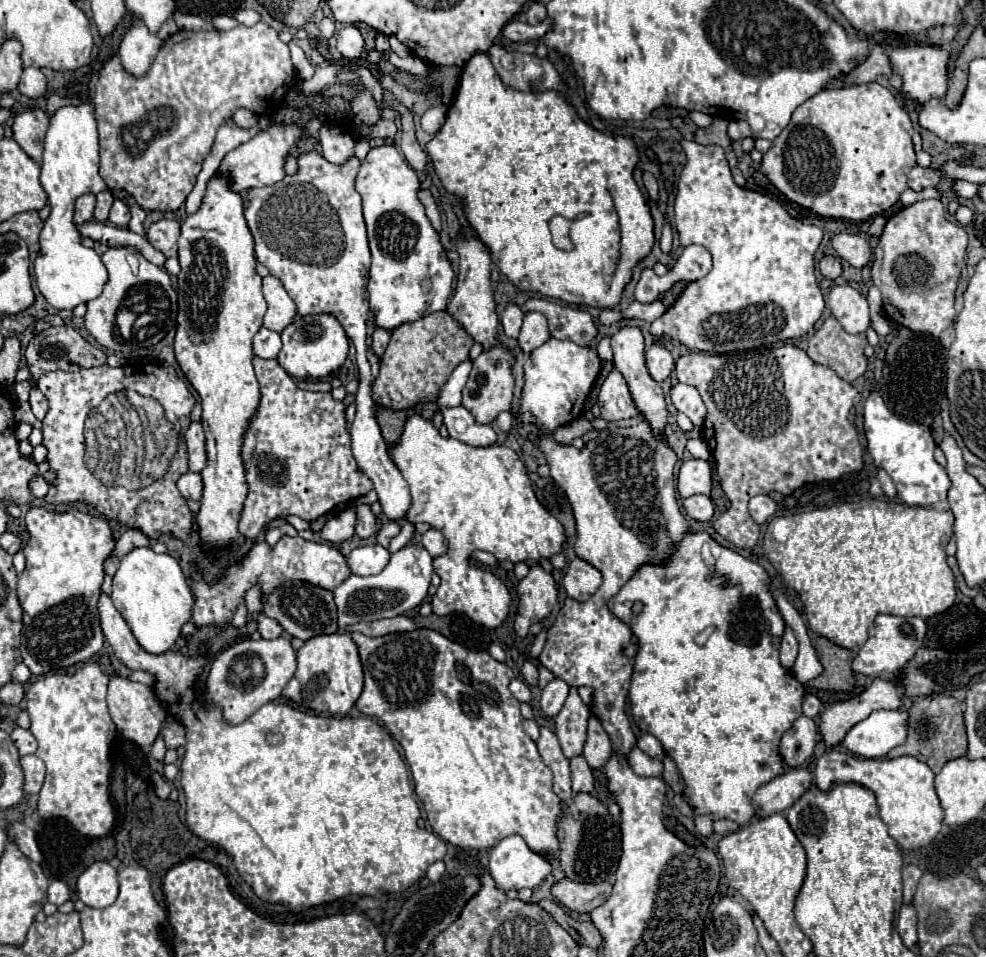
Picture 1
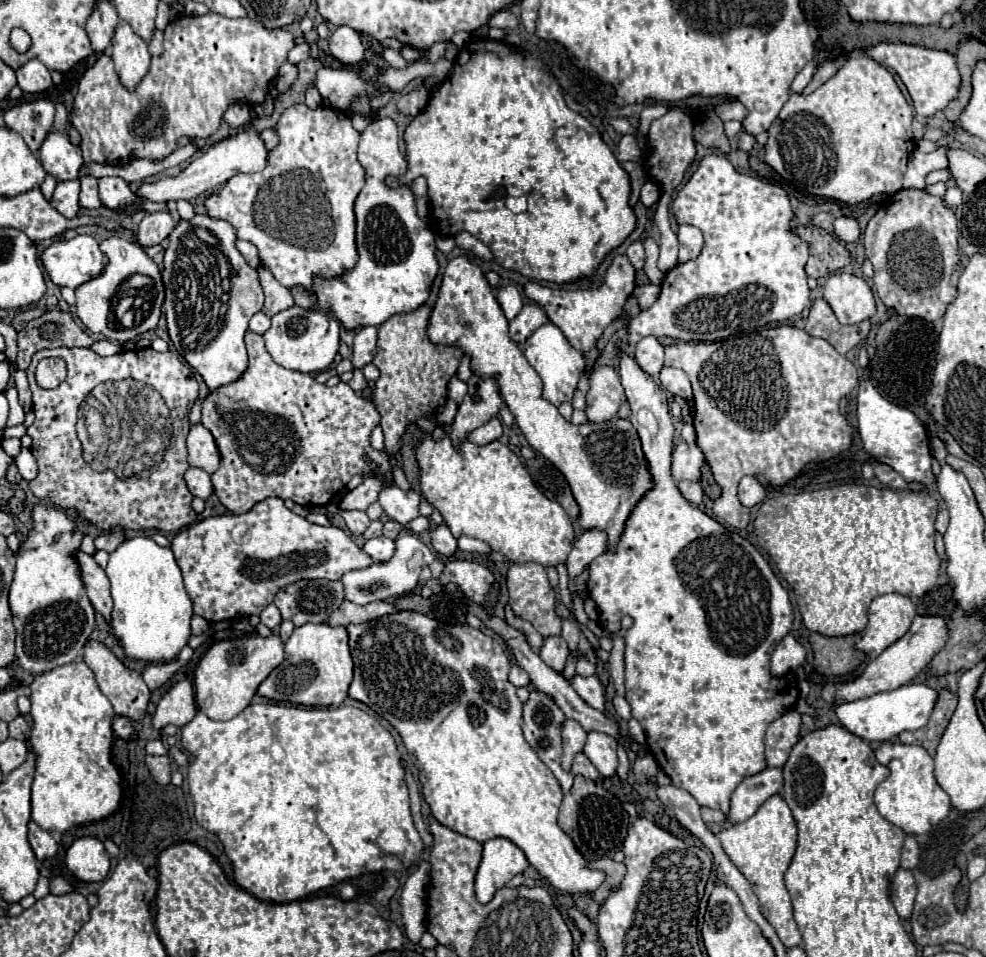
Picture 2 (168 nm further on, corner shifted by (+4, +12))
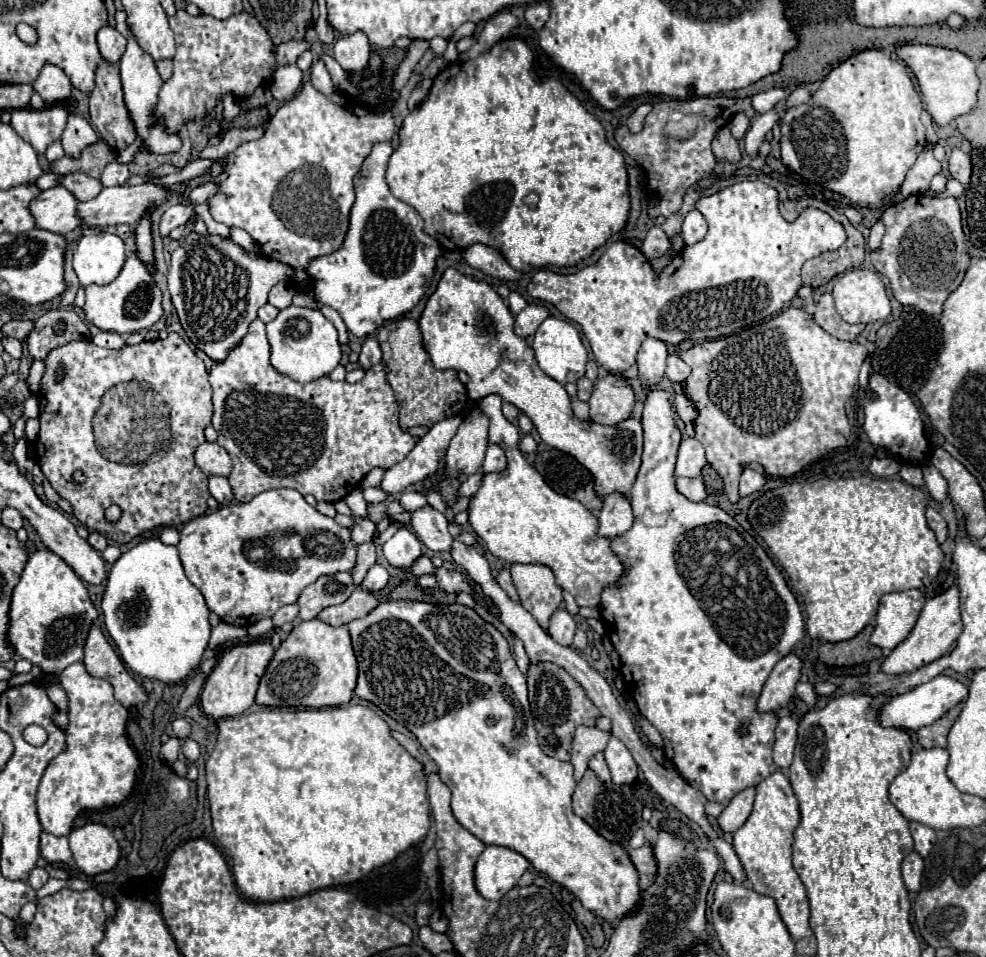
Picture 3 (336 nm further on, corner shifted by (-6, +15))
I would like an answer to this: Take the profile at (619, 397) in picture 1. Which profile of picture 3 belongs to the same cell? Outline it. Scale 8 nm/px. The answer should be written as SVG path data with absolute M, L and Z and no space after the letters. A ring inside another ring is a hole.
M606 375L596 381L588 401L590 421L598 425L618 425L630 417L634 401L634 391L628 383L616 383L614 377Z

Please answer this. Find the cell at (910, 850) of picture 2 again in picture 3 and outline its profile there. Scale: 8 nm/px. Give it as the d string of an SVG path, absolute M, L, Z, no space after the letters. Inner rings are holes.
M916 821L910 823L910 833L912 833L912 839L914 839L914 851L920 853L922 857L926 857L936 843L936 833L930 827L916 823Z

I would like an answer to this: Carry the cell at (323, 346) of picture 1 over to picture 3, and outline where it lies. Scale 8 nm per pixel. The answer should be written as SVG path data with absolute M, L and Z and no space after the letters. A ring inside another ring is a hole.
M286 307L278 313L274 321L266 325L268 341L272 347L270 353L270 365L282 373L288 375L294 381L308 383L318 377L328 375L338 363L340 363L340 343L336 327L318 311L318 309L304 309L304 307Z

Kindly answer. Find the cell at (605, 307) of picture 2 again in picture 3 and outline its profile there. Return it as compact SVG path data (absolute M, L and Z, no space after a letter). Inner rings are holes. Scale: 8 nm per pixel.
M762 181L734 183L716 195L702 197L696 209L708 221L706 237L694 245L684 245L662 271L654 271L634 245L618 241L612 243L594 265L586 265L568 275L540 269L528 283L530 297L554 305L566 319L580 325L598 365L618 381L628 383L624 373L634 365L636 353L648 337L676 347L686 339L704 341L732 335L736 329L782 311L796 301L796 293L802 287L800 269L804 261L832 251L832 247L840 247L846 241L844 227L822 209L806 207L794 223L786 221L778 211L778 193Z

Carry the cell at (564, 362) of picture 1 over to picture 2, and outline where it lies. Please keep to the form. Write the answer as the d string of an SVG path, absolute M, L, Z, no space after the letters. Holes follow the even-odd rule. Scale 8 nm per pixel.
M552 324L540 326L524 344L524 356L530 362L530 366L538 372L542 378L542 398L548 400L554 406L560 406L562 402L570 402L572 394L578 386L580 376L586 370L586 354L570 346L570 342L564 338L564 334Z

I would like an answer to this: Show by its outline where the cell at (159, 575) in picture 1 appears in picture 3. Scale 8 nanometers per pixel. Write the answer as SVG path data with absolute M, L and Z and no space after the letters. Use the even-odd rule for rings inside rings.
M158 537L140 541L136 547L122 553L122 557L112 565L102 597L102 611L106 629L116 643L122 661L140 677L156 679L162 683L178 683L186 679L194 667L200 665L202 655L208 647L212 627L208 621L210 611L206 607L206 601L184 575L178 549L164 545Z

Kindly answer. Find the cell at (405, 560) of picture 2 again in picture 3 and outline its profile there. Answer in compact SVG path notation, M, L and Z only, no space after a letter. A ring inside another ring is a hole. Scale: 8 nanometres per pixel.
M374 565L374 567L368 571L368 575L366 575L364 583L362 583L362 589L366 589L366 591L380 591L382 587L386 587L388 577L390 577L390 575L386 573L384 567Z

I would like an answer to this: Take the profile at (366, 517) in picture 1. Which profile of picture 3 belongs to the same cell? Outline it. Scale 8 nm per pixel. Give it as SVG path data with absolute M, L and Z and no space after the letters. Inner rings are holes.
M362 519L360 523L356 523L356 525L350 529L352 541L354 541L356 545L366 543L366 541L370 541L370 539L374 537L374 531L376 531L376 525L374 525L370 519Z

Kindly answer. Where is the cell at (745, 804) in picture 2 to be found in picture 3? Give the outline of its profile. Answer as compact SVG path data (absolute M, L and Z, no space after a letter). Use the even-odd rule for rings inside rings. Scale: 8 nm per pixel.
M744 789L736 793L736 797L724 807L724 811L716 819L722 831L734 833L740 825L744 825L744 821L748 819L748 813L752 811L752 797L754 797L754 789Z

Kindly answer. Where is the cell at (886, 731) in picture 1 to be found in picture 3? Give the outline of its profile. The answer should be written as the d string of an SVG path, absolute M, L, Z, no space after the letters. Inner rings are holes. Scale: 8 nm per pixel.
M938 675L928 683L922 683L918 687L914 687L912 691L894 697L890 703L886 703L880 711L880 723L888 725L888 727L900 727L900 729L910 729L916 731L920 727L932 725L934 721L938 721L944 713L948 713L950 709L954 709L958 703L966 701L968 691L966 685L962 685L958 679L946 677L946 675Z

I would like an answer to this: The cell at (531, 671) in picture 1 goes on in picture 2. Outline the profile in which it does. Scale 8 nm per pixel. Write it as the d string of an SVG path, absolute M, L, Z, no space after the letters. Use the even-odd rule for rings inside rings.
M536 562L512 564L508 570L508 592L510 592L508 604L516 616L532 622L542 636L560 634L560 620L554 616L554 590L548 582L548 574L542 564Z

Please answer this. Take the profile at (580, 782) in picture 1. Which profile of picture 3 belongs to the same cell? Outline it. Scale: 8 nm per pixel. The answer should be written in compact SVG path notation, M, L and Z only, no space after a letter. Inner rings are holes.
M596 753L596 755L590 759L590 769L598 775L598 779L600 779L600 781L610 783L610 769L608 769L606 759L604 759L604 755L602 755L602 753Z

